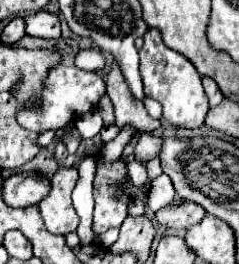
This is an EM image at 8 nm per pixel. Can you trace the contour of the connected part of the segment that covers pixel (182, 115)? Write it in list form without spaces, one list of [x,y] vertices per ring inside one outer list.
[[[151,27],[145,33],[143,49],[139,51],[141,57],[141,77],[145,85],[145,95],[153,97],[163,107],[163,117],[175,127],[197,129],[205,123],[205,115],[209,111],[209,101],[205,99],[205,91],[201,85],[201,75],[185,55],[165,47],[161,39],[161,31]]]

